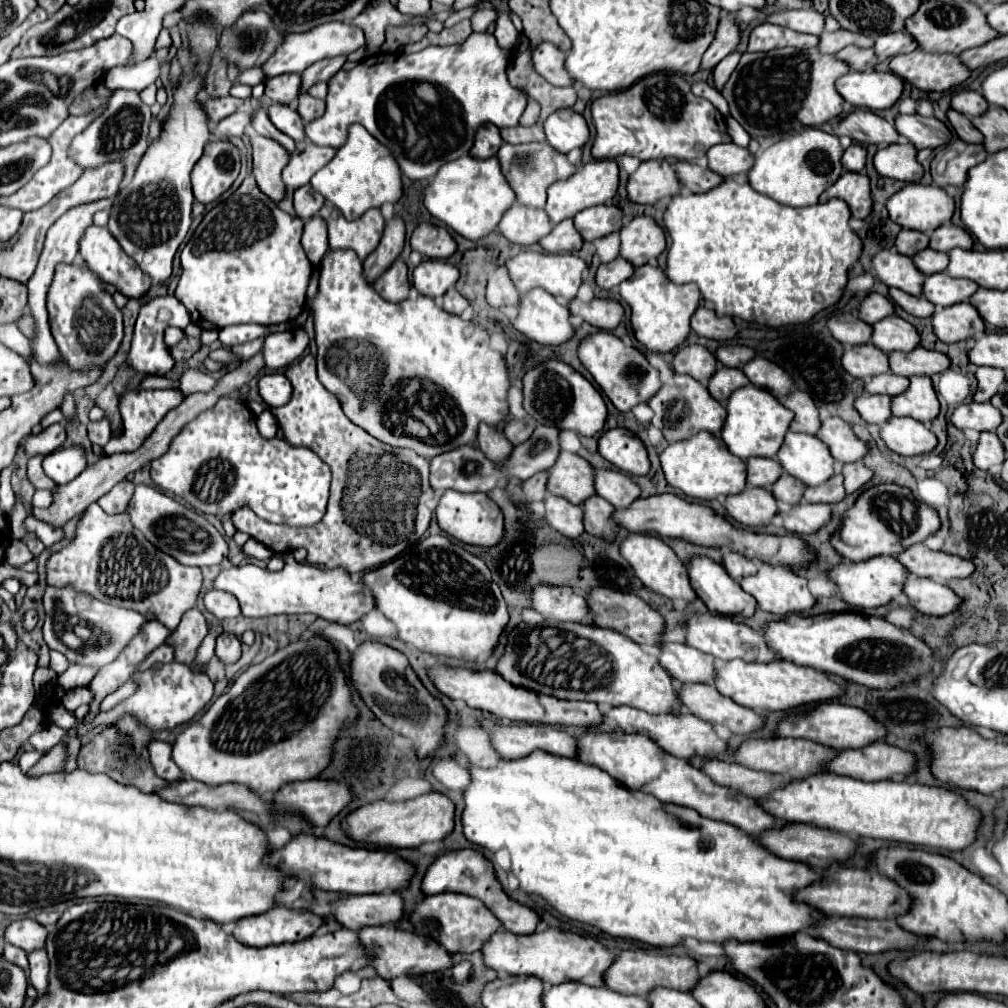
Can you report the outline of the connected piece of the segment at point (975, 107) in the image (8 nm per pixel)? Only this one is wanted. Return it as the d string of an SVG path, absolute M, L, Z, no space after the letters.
M964 90L964 92L960 92L960 94L956 94L952 98L952 108L962 112L964 116L972 118L972 116L980 116L982 112L986 112L988 102L986 102L986 98L980 92Z

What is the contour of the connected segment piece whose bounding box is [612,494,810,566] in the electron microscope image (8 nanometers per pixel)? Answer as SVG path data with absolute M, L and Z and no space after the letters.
M660 494L660 496L648 496L634 500L628 508L616 508L612 514L612 520L626 528L628 532L658 532L660 536L674 536L674 538L686 538L700 546L718 546L722 550L734 550L734 552L746 552L746 556L754 560L762 560L768 564L782 564L782 566L804 566L810 558L808 546L798 536L770 536L770 534L754 534L744 532L738 528L732 528L722 516L714 514L710 508L686 502L678 498L676 494Z

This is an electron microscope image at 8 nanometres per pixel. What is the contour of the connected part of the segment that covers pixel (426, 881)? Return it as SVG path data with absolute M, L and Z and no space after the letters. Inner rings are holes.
M450 850L442 856L438 856L426 870L424 878L422 878L422 884L420 884L422 892L428 896L428 894L442 894L442 892L460 892L460 894L468 894L468 896L474 896L474 898L480 898L486 908L502 922L502 926L512 932L512 934L530 934L534 932L536 924L538 924L538 916L536 912L532 912L528 906L522 906L514 900L510 900L496 876L494 876L494 870L492 870L492 864L478 852L478 850Z

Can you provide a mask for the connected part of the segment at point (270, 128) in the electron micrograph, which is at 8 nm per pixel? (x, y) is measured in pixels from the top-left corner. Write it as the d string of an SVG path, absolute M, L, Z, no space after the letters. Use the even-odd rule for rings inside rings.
M258 106L258 108L254 110L254 114L252 114L252 128L254 128L258 134L262 134L262 136L268 136L268 138L280 142L284 148L288 148L288 152L294 152L294 140L290 140L286 134L278 132L278 130L274 128L274 124L270 122L270 118L266 116L266 110L264 110L262 106Z

